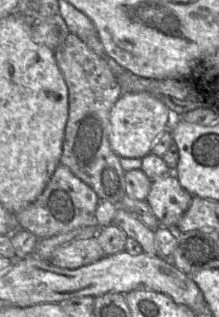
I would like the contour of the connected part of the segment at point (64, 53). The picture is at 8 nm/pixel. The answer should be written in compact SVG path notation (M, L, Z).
M69 33L65 41L56 48L55 58L68 88L69 106L60 162L91 187L100 200L117 205L126 195L125 171L121 167L119 156L111 148L108 136L110 111L122 95L122 88L106 60L94 53L74 33Z

